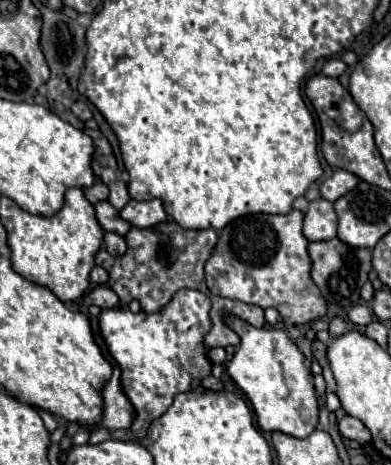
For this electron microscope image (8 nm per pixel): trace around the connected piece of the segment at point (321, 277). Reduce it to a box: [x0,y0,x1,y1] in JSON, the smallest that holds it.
[307,238,371,312]

